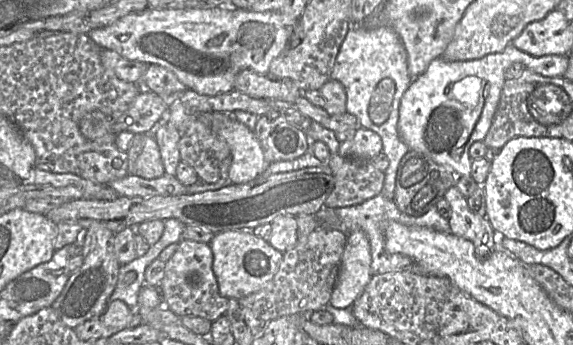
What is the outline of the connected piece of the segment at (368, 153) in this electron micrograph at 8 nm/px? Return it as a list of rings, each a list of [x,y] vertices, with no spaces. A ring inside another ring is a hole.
[[[358,127],[354,136],[339,145],[338,155],[344,158],[371,161],[382,152],[381,137],[368,129]]]

